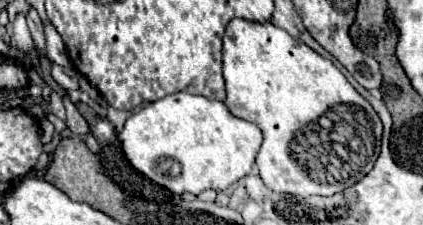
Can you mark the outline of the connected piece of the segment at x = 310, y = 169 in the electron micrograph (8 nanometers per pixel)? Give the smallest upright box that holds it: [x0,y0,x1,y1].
[222,18,382,196]

